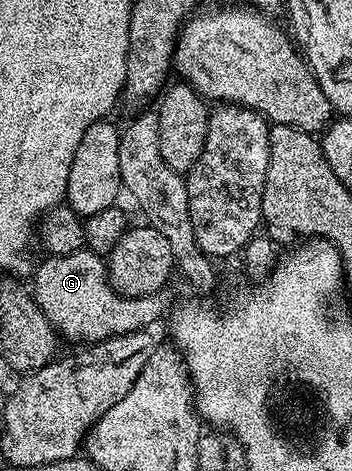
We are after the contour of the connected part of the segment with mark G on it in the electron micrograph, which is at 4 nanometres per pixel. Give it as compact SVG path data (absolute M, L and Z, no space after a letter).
M82 250L62 256L46 255L41 265L36 265L32 273L31 295L36 300L39 310L53 323L58 337L69 340L85 340L86 345L96 344L98 340L106 340L108 336L122 336L132 332L152 329L156 320L165 316L165 311L177 300L176 283L170 282L154 294L154 296L122 296L113 289L109 281L109 269L106 261L97 253Z

